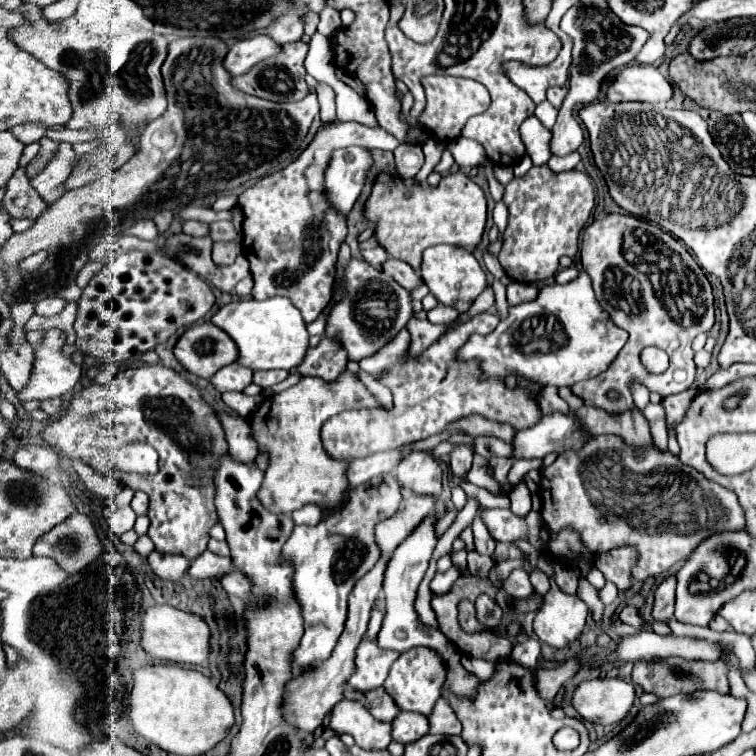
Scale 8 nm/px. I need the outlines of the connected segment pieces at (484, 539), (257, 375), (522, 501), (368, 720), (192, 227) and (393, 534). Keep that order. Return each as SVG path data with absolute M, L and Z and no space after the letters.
M475 516L471 528L473 528L473 536L475 536L475 550L477 550L479 554L493 556L493 552L495 552L495 540L493 540L491 534L487 532L487 528L485 528L485 524L479 520L479 516Z
M253 372L253 382L261 388L267 388L267 386L273 386L281 380L285 380L289 376L289 372Z
M519 482L509 494L511 511L517 516L526 516L531 510L531 492L525 482Z
M341 700L329 714L329 726L339 736L351 734L365 750L385 750L391 742L391 724L375 720L361 702Z
M185 220L181 224L181 230L185 234L191 234L191 236L207 236L209 234L209 228L205 222L197 222L197 220Z
M405 490L401 508L391 518L379 522L375 528L377 548L381 548L383 554L393 552L409 536L409 532L413 532L421 520L433 512L433 502L435 498L431 496L417 496Z

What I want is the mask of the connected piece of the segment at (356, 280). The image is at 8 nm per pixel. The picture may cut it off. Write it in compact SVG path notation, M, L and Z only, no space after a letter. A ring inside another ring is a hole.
M351 258L345 266L345 276L337 284L337 288L343 290L343 298L339 302L333 302L329 310L325 336L341 340L341 344L345 344L345 352L349 352L349 360L353 362L359 362L373 356L373 352L379 352L381 346L393 340L393 336L413 318L411 294L401 288L393 278L385 276L385 272L373 268L365 260ZM369 284L379 284L381 290L371 290ZM379 306L385 306L385 310L379 310Z

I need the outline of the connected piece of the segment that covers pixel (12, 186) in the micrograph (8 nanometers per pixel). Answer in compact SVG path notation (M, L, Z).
M17 168L15 174L7 182L5 192L5 212L11 218L29 218L35 220L43 210L45 202L37 194L37 190L31 186L29 178L25 176L23 168Z

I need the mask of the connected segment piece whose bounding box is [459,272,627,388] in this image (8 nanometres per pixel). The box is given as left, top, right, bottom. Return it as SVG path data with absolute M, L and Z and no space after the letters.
M581 272L569 284L545 284L539 288L535 300L511 306L507 320L487 336L473 334L459 350L459 358L477 358L485 376L515 372L541 386L561 388L607 370L625 342L627 332L617 328L609 314L599 306L589 276Z

